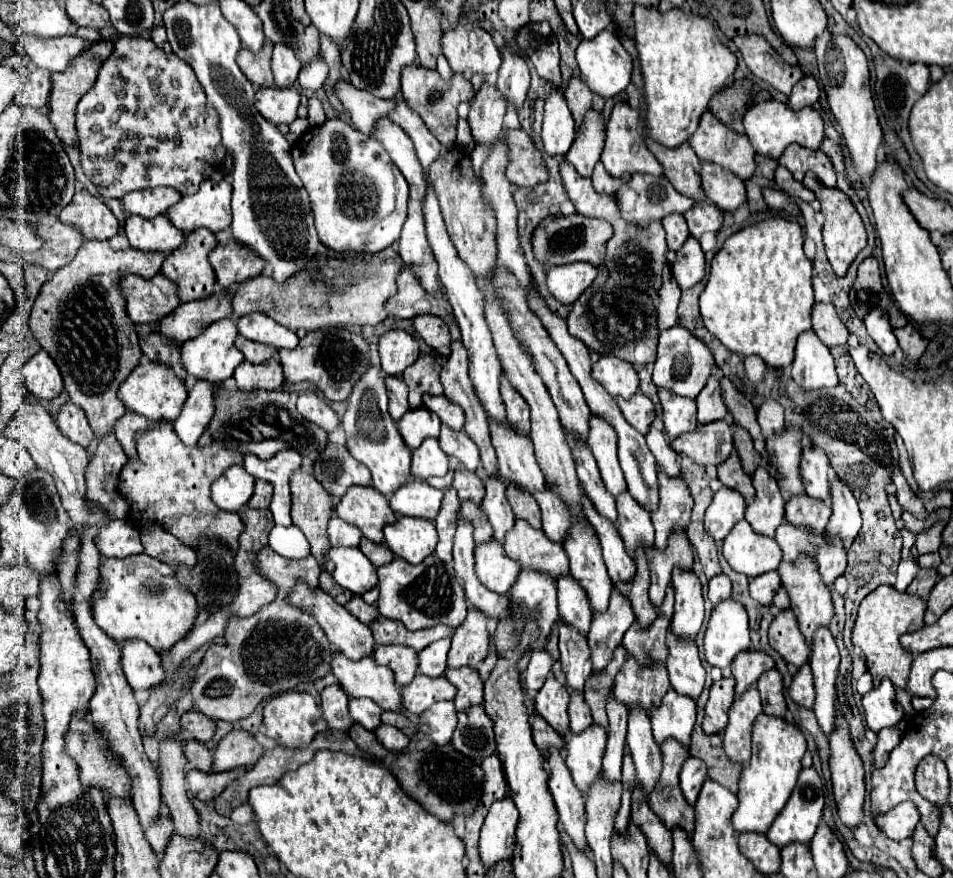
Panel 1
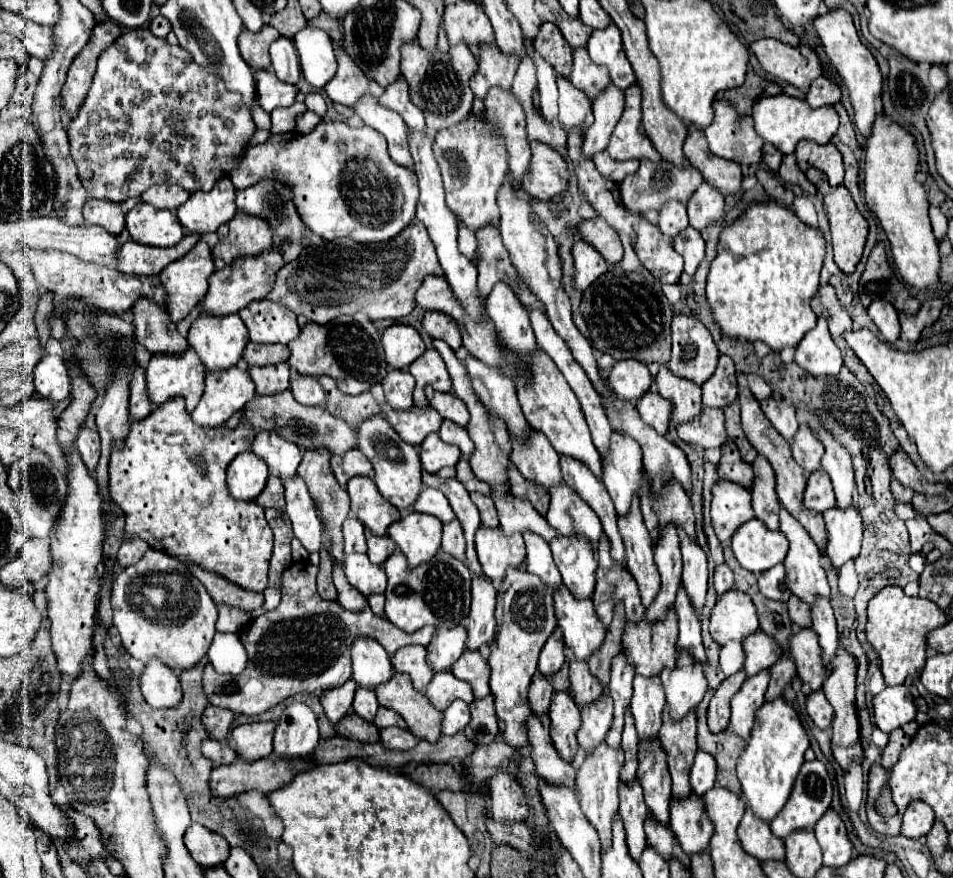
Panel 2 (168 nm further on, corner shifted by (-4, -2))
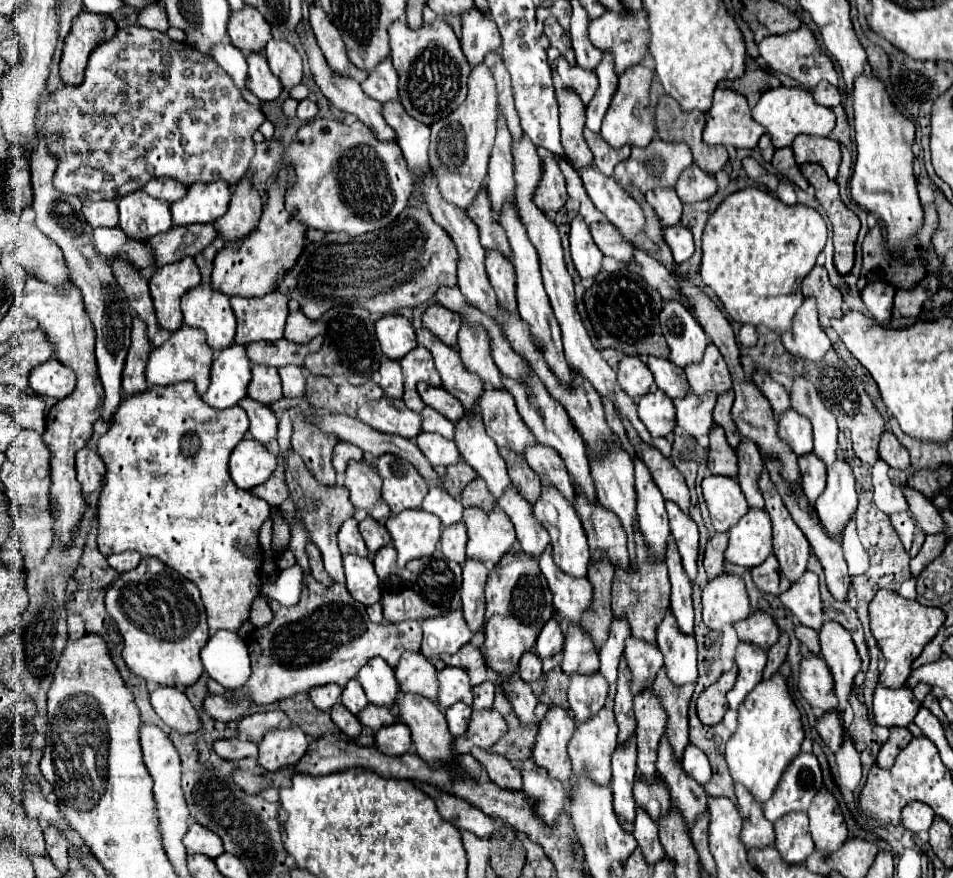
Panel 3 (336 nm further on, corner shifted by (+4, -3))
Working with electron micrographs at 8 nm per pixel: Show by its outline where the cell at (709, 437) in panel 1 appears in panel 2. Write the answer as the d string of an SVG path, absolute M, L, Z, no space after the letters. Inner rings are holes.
M702 411L694 423L682 423L676 427L678 437L692 447L718 449L728 441L724 413L722 411Z

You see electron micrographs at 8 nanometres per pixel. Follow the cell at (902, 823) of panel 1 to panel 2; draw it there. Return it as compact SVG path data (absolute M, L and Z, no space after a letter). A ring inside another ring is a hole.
M912 801L902 817L902 835L910 839L924 837L934 823L934 811L922 801Z

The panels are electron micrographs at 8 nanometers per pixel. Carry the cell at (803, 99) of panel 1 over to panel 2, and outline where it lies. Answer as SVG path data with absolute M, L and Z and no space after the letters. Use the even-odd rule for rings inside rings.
M826 77L814 79L806 93L806 103L812 109L818 109L822 105L834 105L838 101L840 101L840 89L834 83L830 83Z

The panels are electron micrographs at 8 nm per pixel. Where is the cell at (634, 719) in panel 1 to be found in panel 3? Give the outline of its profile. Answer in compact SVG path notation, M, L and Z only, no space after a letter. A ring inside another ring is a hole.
M630 636L630 638L626 638L624 656L626 656L628 668L634 676L632 692L638 694L638 692L642 692L642 688L650 688L658 668L662 668L662 664L664 664L664 656L662 656L658 644Z

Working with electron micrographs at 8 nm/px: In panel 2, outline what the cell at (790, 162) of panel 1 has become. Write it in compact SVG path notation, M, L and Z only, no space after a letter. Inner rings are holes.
M800 141L796 151L796 161L798 167L806 173L810 167L816 167L828 175L828 181L832 187L842 185L844 179L844 165L842 165L842 155L840 151L832 145L814 145L810 141Z

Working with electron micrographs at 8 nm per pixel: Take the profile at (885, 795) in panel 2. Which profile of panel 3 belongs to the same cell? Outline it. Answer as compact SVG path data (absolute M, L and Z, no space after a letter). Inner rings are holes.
M894 726L890 730L890 738L884 742L880 754L878 754L878 766L880 768L892 768L898 752L902 748L906 748L906 744L912 740L912 734L908 728L902 728L902 726Z

